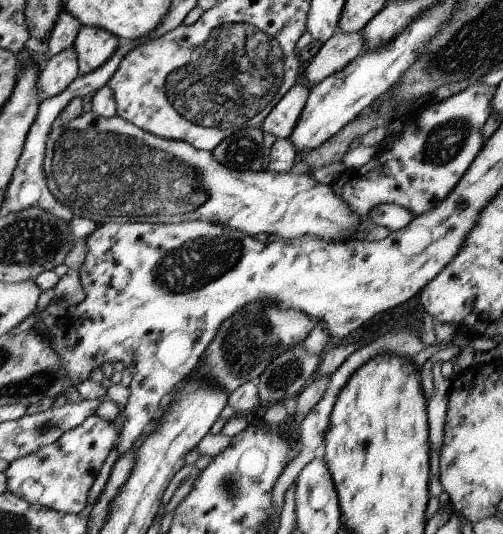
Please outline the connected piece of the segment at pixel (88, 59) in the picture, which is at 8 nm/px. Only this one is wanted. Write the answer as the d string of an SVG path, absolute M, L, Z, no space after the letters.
M83 25L73 44L79 56L80 76L95 73L115 54L120 44L121 41L115 34Z

